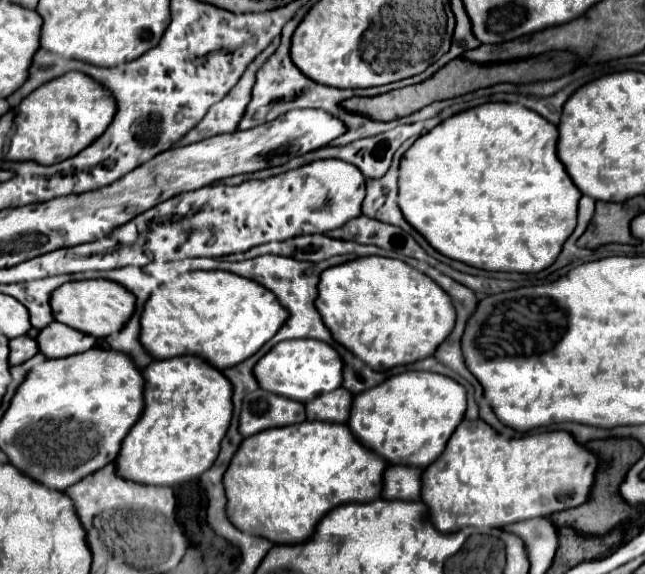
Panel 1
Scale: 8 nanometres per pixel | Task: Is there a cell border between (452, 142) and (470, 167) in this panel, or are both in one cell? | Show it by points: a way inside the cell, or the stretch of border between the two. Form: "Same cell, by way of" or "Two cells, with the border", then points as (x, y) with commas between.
Same cell, by way of (462, 147), (473, 154)

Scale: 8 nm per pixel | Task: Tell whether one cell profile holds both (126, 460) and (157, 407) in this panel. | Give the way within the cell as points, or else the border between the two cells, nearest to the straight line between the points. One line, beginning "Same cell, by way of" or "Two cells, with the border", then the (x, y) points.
Same cell, by way of (132, 457), (136, 444)

